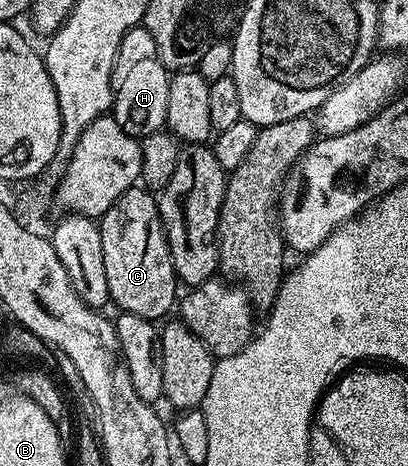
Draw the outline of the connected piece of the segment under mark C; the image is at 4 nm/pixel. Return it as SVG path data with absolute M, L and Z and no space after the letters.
M135 187L124 191L124 195L120 199L116 199L116 203L112 203L112 207L108 207L108 211L100 218L100 228L104 243L104 272L108 274L110 301L118 304L117 308L123 313L140 315L153 322L157 322L158 317L165 318L167 316L165 313L173 305L175 308L176 302L179 300L180 282L172 263L170 244L162 229L157 196L146 187Z

